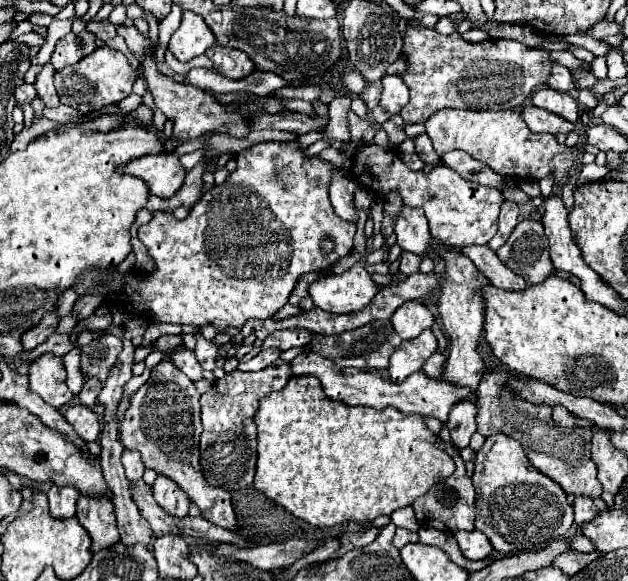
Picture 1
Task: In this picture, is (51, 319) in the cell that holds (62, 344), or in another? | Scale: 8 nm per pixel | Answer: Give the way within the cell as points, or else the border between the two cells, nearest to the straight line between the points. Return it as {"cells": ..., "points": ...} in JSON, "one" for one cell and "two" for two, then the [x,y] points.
{"cells":"two","points":[[25,354],[33,351],[33,349],[35,349],[37,345],[44,343],[49,338],[49,335],[52,335],[55,332]]}

